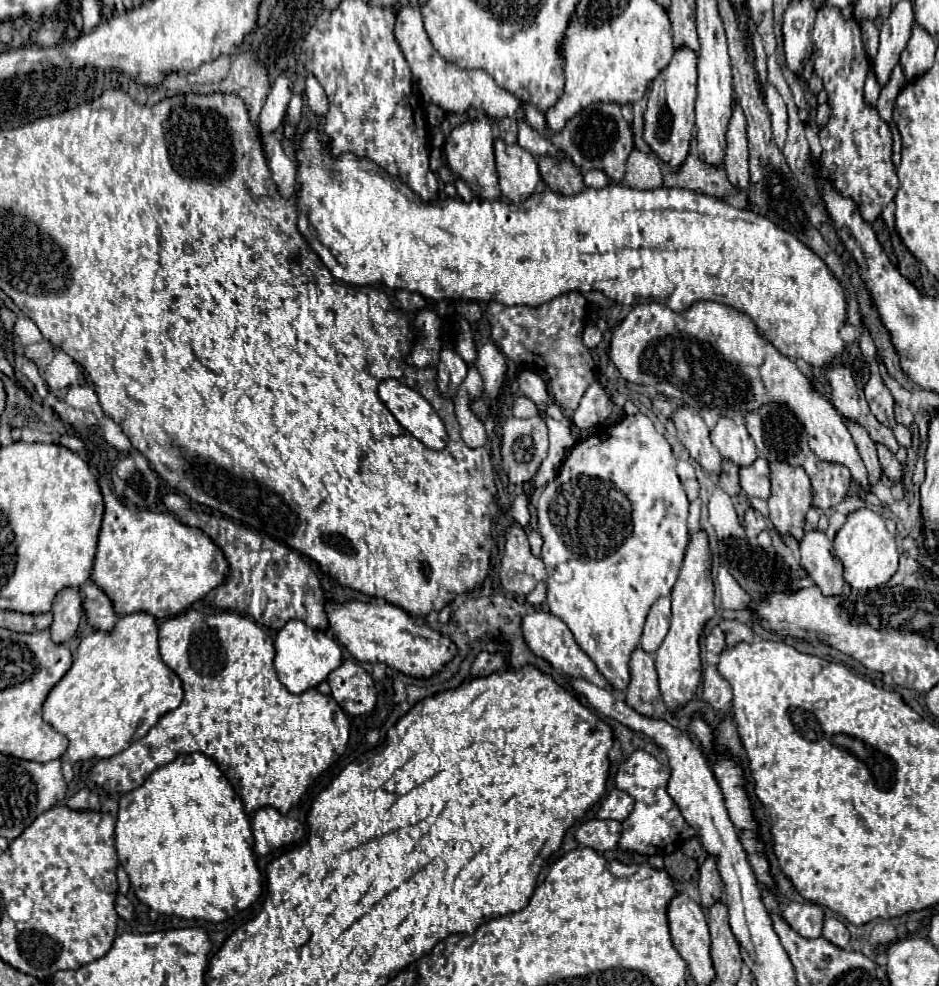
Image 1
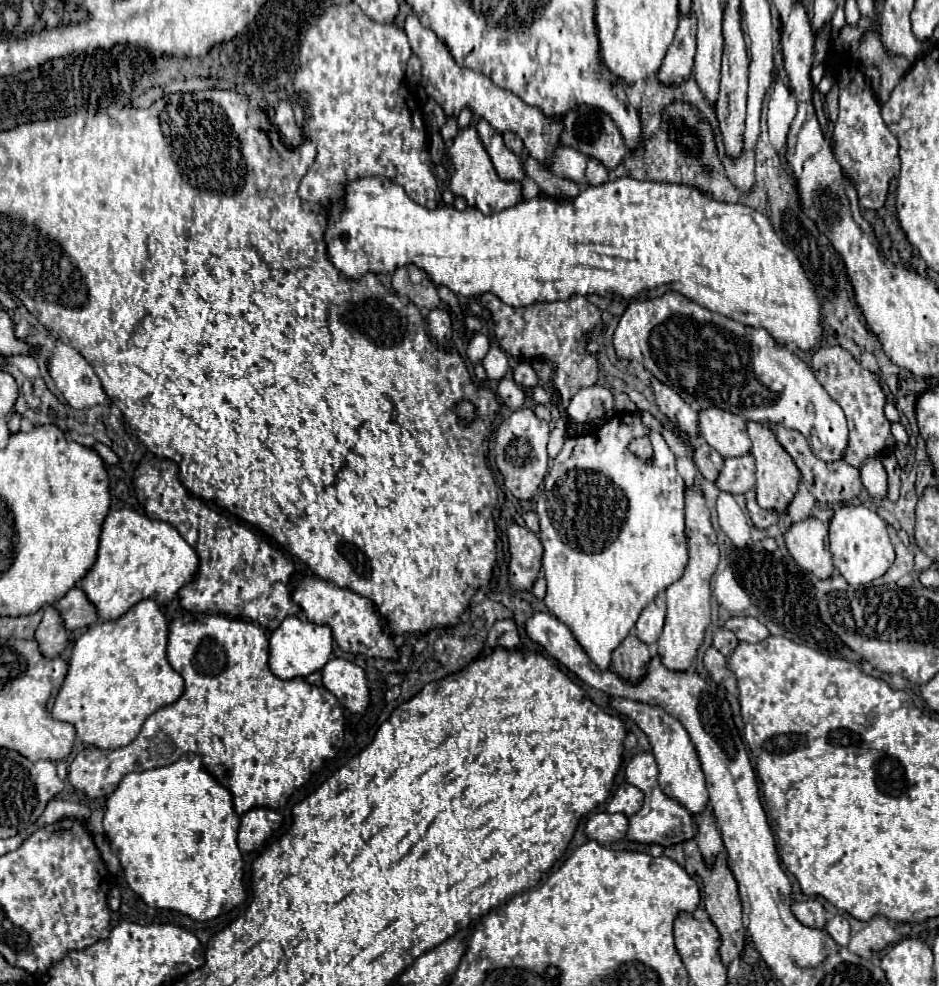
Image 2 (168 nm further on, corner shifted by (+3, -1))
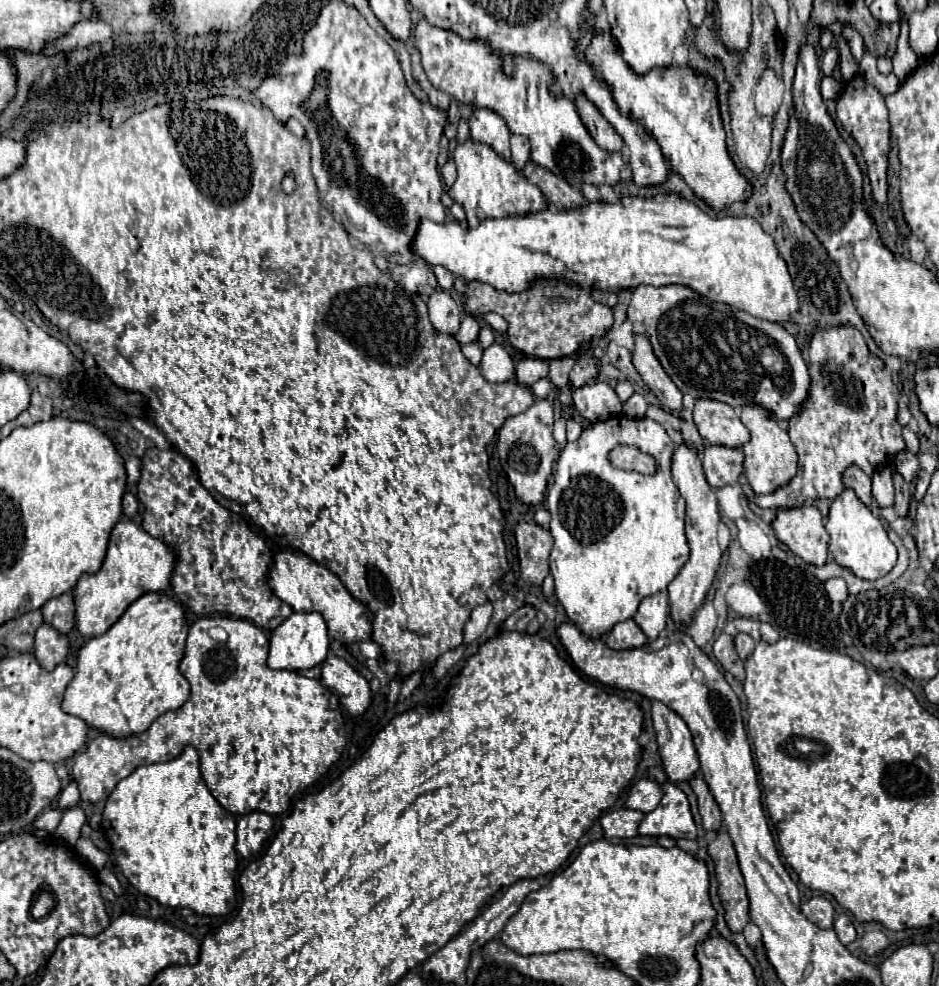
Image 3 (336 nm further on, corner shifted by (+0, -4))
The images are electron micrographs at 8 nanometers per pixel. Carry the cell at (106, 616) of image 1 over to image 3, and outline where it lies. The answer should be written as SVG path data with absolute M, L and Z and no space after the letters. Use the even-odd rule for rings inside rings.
M63 593L59 597L49 599L43 607L43 621L53 625L59 633L73 631L75 625L75 603L71 593Z

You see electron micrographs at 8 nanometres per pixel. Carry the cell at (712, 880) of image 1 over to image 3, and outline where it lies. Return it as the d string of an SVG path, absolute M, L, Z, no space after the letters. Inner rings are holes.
M701 775L691 779L691 787L699 799L699 813L703 819L703 827L705 829L719 829L721 827L721 809L713 797L713 793L709 791L707 783L703 781Z

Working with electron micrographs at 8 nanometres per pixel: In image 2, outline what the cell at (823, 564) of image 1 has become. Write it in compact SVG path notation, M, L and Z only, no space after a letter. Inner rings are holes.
M812 516L792 524L786 532L786 548L792 558L820 580L828 580L834 574L834 562L830 550L826 548L826 536L828 524Z

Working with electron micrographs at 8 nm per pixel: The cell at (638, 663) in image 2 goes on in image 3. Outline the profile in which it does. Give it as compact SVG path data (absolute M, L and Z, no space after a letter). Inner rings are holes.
M633 619L613 625L613 629L603 639L611 649L635 649L647 643L645 633L639 629L639 625Z

